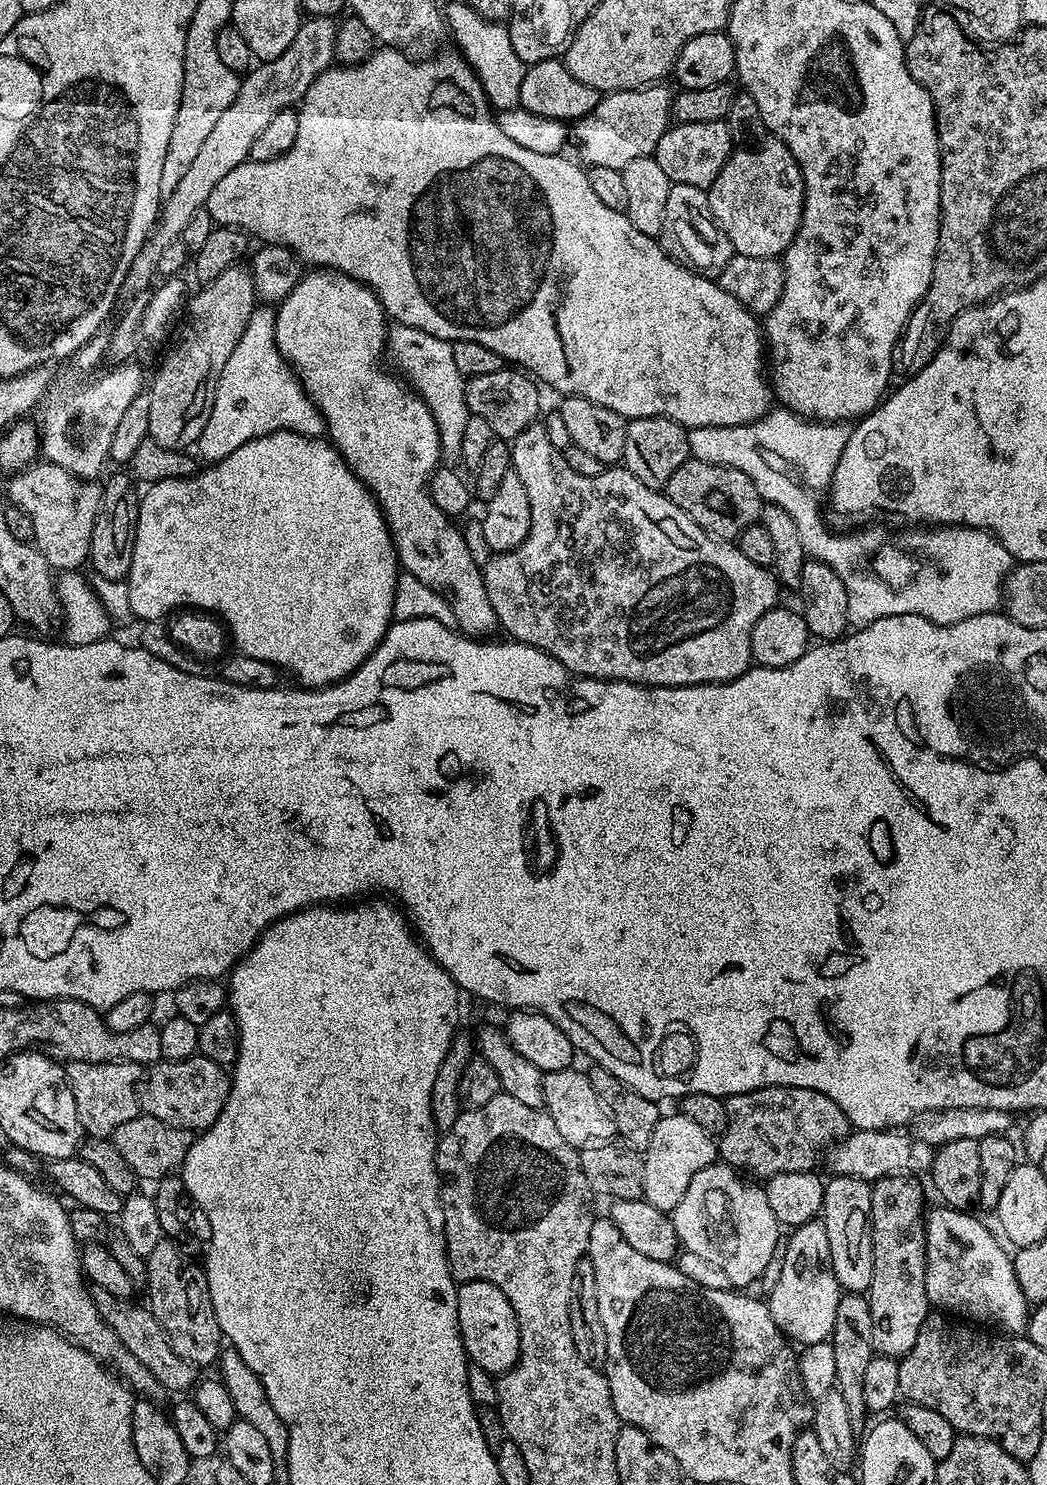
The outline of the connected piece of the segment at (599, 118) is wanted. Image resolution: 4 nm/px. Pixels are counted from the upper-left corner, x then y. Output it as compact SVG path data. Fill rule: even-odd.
M664 84L648 85L644 88L635 88L632 91L616 91L605 93L594 110L582 119L575 121L573 137L578 140L581 161L592 167L607 166L610 169L623 169L627 163L634 162L635 158L653 155L662 134L671 125L673 91L668 90Z

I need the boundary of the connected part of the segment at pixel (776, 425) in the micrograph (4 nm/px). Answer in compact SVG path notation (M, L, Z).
M783 406L773 407L760 419L742 426L702 426L688 433L688 451L691 459L714 466L726 466L742 470L758 490L761 501L777 504L798 525L802 546L811 559L820 560L846 586L848 622L853 629L870 626L878 618L890 618L894 614L918 614L935 624L957 624L978 614L997 611L1004 594L1004 580L1014 567L1012 556L990 532L983 528L957 528L955 526L916 526L911 530L896 530L891 536L884 528L864 526L852 530L849 536L831 532L824 525L820 503L825 503L832 486L834 470L846 442L850 442L853 425L848 422L821 422L806 420Z

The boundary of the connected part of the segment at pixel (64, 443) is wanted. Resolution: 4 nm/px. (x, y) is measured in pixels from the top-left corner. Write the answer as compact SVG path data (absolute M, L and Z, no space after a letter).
M120 362L105 376L96 376L85 384L57 383L49 391L38 424L40 451L47 463L57 464L81 478L96 478L104 463L109 463L110 442L114 442L114 430L118 430L118 422L122 422L122 414L126 414L130 402L142 394L140 372L134 365Z

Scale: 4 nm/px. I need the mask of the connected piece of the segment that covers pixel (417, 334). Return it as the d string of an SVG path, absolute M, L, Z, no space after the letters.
M396 322L388 329L386 348L390 356L392 352L393 362L401 368L399 371L402 373L403 379L415 389L434 414L441 449L445 453L459 453L470 413L464 393L466 378L461 372L452 376L454 362L452 344L446 340L434 338L433 333L426 330L418 330L409 324Z

